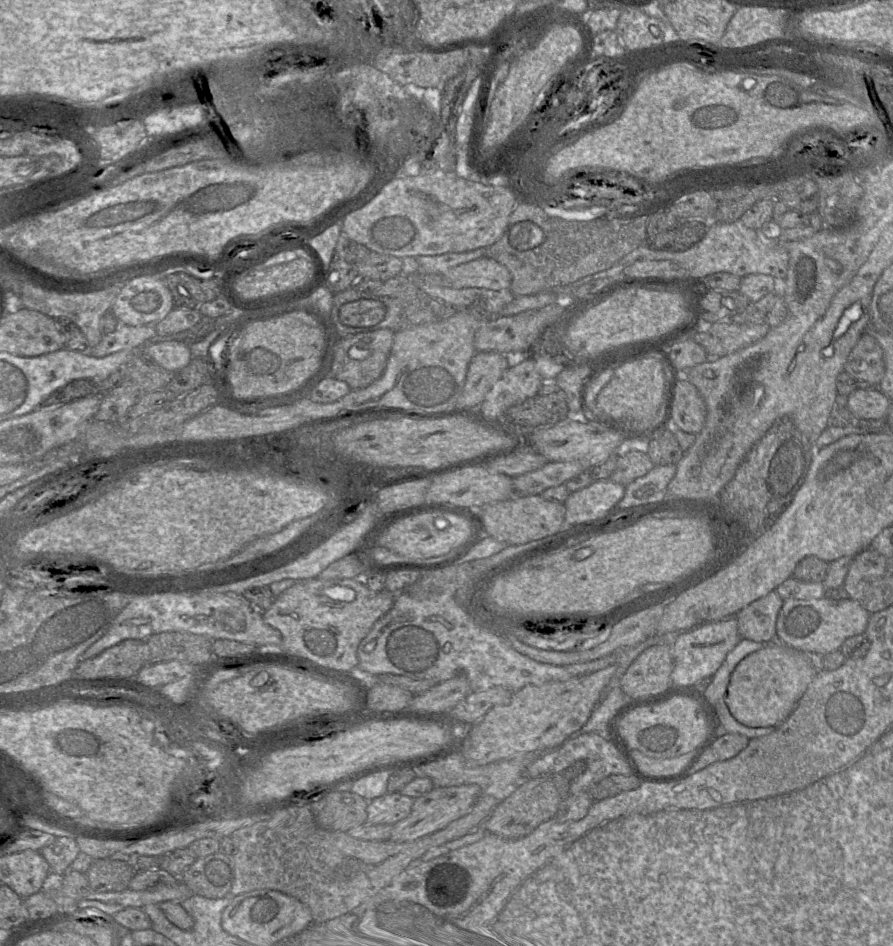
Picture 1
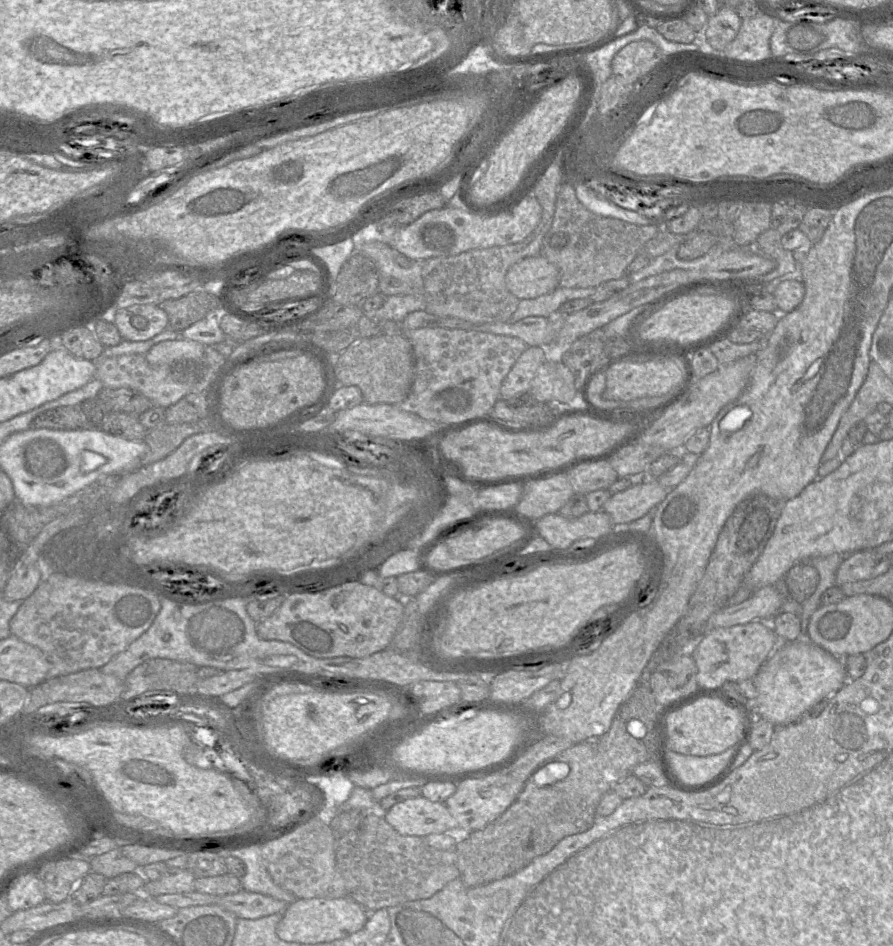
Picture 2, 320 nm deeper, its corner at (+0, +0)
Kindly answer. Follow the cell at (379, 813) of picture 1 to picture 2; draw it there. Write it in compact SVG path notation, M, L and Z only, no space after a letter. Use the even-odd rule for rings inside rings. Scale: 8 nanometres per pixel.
M420 795L393 805L384 812L386 822L402 835L425 837L433 833L443 833L456 827L456 820L449 812L445 803L433 802Z

